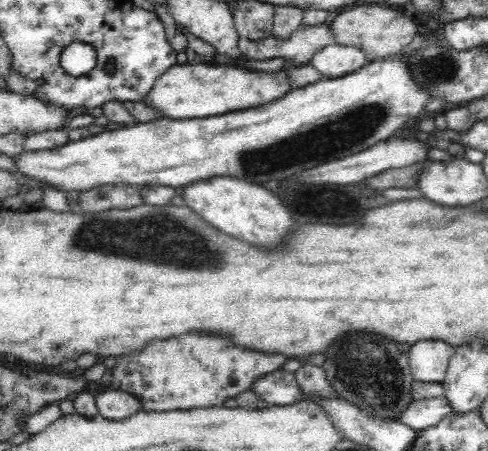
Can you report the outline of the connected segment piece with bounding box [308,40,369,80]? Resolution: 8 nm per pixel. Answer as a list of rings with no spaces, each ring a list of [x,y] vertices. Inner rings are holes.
[[[330,40],[324,48],[312,54],[308,63],[321,72],[324,79],[340,78],[352,74],[367,62],[366,55],[353,46],[340,46]]]

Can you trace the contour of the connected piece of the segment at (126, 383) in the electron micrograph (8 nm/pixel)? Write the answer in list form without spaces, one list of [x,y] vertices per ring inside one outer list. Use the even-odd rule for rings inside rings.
[[[192,332],[192,334],[170,338],[164,342],[154,340],[152,344],[148,344],[148,348],[144,348],[144,352],[115,359],[116,363],[111,368],[111,384],[114,390],[134,396],[140,401],[140,410],[144,412],[172,412],[221,407],[226,400],[235,399],[241,393],[251,390],[259,378],[278,371],[287,358],[280,354],[270,356],[270,354],[262,354],[262,352],[250,352],[250,350],[232,346],[224,338]]]

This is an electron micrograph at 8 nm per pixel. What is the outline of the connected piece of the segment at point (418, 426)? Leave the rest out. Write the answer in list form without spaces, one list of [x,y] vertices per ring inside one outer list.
[[[444,397],[410,400],[410,404],[406,404],[406,408],[392,416],[390,420],[398,421],[419,432],[438,424],[451,411],[452,407]]]

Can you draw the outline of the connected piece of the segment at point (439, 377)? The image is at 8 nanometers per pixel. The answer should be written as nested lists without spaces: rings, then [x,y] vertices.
[[[440,340],[416,342],[406,354],[412,380],[427,384],[442,384],[450,357],[455,352],[454,347]]]

